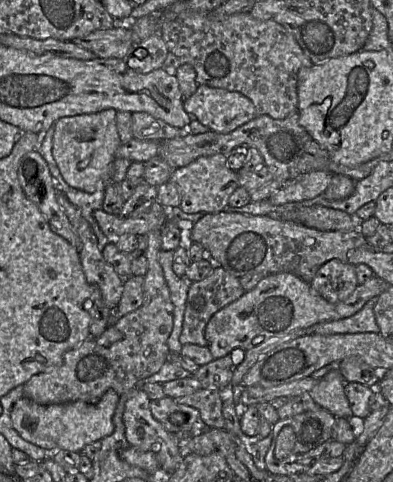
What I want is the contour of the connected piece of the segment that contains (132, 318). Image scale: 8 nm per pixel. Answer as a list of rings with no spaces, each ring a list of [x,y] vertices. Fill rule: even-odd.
[[[151,230],[146,237],[148,270],[144,276],[143,303],[115,322],[114,326],[122,333],[122,339],[108,347],[102,347],[94,338],[88,337],[77,347],[66,351],[61,364],[52,370],[33,375],[23,385],[24,397],[41,405],[77,400],[94,404],[109,389],[113,389],[118,395],[129,391],[140,380],[158,372],[167,361],[167,340],[173,327],[174,305],[158,260],[161,230]]]

